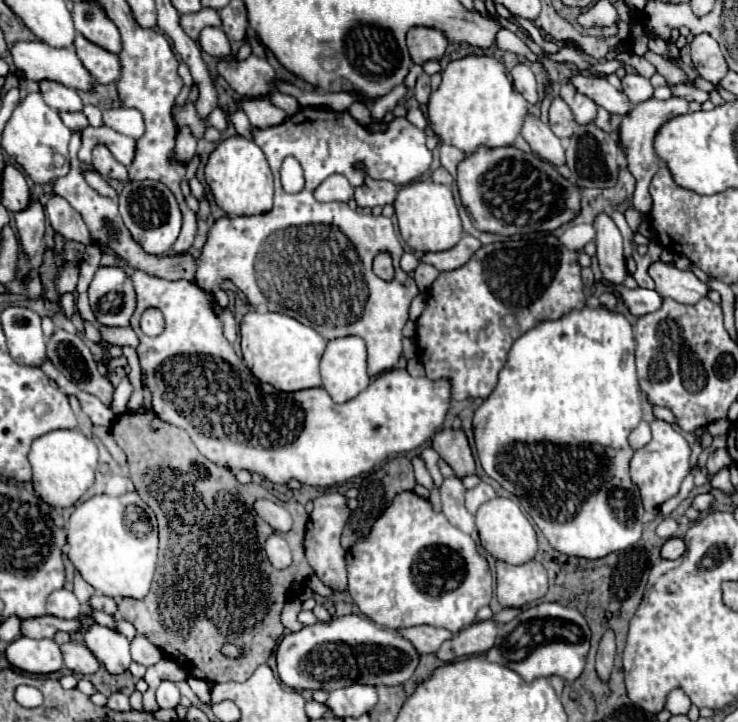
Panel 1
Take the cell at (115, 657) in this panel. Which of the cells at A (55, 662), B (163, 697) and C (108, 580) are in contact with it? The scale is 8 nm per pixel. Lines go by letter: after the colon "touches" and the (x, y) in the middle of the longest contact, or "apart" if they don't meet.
A: apart
B: apart
C: apart

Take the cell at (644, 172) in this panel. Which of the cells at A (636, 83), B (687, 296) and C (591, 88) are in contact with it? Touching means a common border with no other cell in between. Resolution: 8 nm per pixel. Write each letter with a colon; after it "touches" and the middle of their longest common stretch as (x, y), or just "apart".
A: touches (643, 100)
B: apart
C: touches (628, 112)

